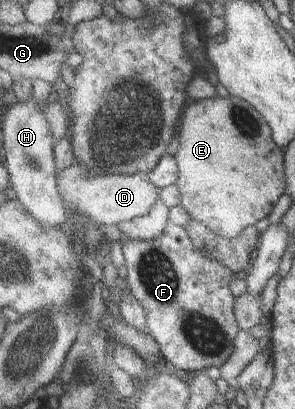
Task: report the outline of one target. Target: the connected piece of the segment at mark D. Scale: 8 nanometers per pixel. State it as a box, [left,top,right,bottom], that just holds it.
[57,163,160,227]

